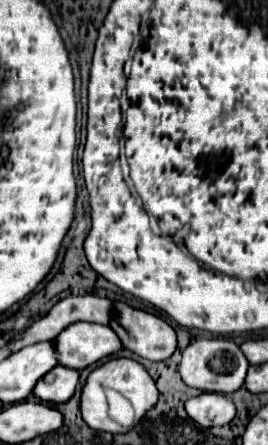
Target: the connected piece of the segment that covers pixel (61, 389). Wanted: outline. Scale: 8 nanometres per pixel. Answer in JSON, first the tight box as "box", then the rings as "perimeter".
{"box":[32,366,80,404],"perimeter":[[[56,366],[44,378],[40,378],[40,382],[34,386],[32,396],[44,404],[68,402],[78,386],[78,376],[80,374],[76,370]]]}

